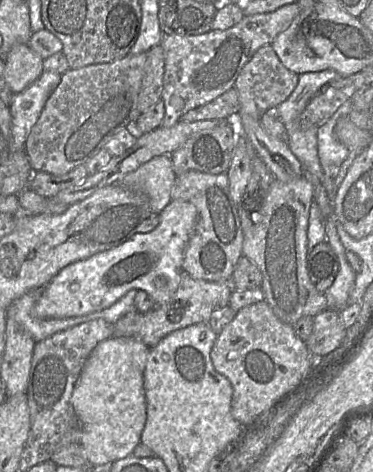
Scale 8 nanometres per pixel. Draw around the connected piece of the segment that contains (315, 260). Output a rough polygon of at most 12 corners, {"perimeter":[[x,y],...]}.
{"perimeter":[[323,241],[308,251],[311,282],[324,293],[339,271],[336,254]]}

